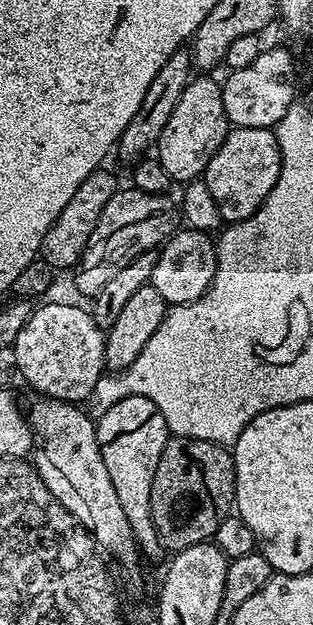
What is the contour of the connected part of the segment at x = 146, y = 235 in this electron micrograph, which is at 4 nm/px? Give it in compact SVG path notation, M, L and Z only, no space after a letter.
M135 188L127 189L117 192L110 200L110 204L106 204L106 208L102 208L102 216L98 216L98 224L94 228L79 262L74 267L76 290L80 294L95 296L98 292L102 292L102 287L121 268L126 268L126 264L130 264L130 260L134 260L134 256L142 256L142 252L147 250L156 250L161 244L167 242L178 229L178 223L176 223L176 220L178 222L178 206L175 201L172 203L164 194L147 194Z

